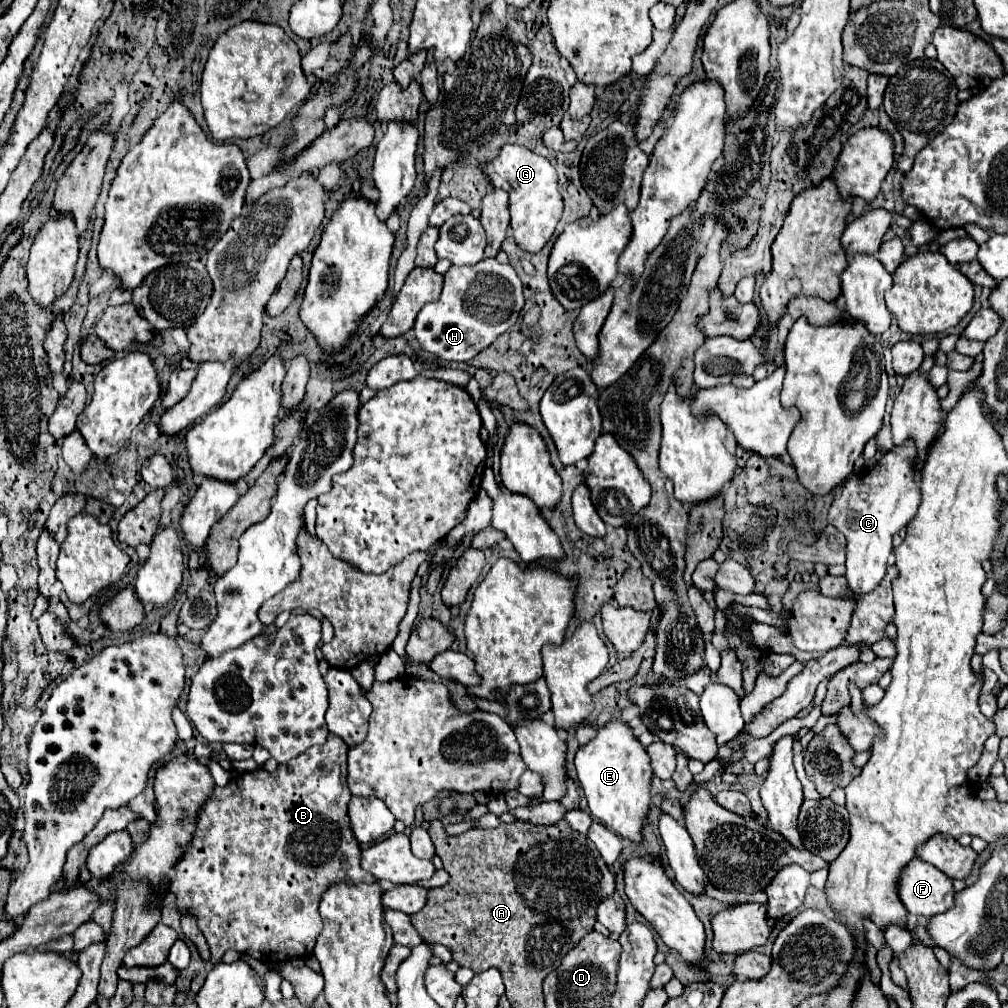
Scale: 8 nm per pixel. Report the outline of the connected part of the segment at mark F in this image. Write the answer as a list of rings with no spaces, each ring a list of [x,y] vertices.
[[[913,859],[901,873],[899,895],[911,915],[933,917],[955,905],[953,881],[921,859]]]

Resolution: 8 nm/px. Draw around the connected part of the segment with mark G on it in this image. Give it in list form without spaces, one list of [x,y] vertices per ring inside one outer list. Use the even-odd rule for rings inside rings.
[[[505,143],[493,159],[479,163],[479,167],[489,177],[493,187],[499,187],[509,193],[511,233],[515,243],[529,253],[539,253],[551,239],[563,213],[563,199],[557,187],[557,173],[549,159],[529,151],[527,147]]]

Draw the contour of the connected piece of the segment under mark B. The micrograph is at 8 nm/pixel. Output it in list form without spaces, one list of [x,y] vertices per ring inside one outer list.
[[[329,733],[327,741],[323,745],[309,747],[297,759],[291,759],[289,763],[279,765],[273,773],[269,773],[265,769],[255,769],[249,773],[233,775],[225,787],[215,787],[215,793],[205,803],[205,807],[197,819],[197,833],[195,833],[193,841],[189,843],[189,851],[181,857],[181,861],[178,861],[177,867],[175,867],[175,879],[169,889],[171,893],[175,893],[181,913],[189,911],[189,913],[197,915],[199,927],[209,943],[209,951],[211,951],[209,961],[211,963],[219,963],[227,949],[233,949],[233,951],[245,953],[245,955],[253,955],[255,959],[263,959],[269,963],[271,961],[281,963],[281,961],[287,961],[293,957],[309,957],[313,953],[315,939],[321,933],[321,917],[319,917],[317,907],[319,907],[323,891],[335,883],[351,885],[351,883],[375,883],[377,881],[367,871],[361,871],[361,847],[359,847],[359,843],[355,843],[355,835],[349,827],[347,805],[351,799],[351,791],[347,785],[347,751],[349,751],[349,747],[341,739],[337,739],[337,735]]]

